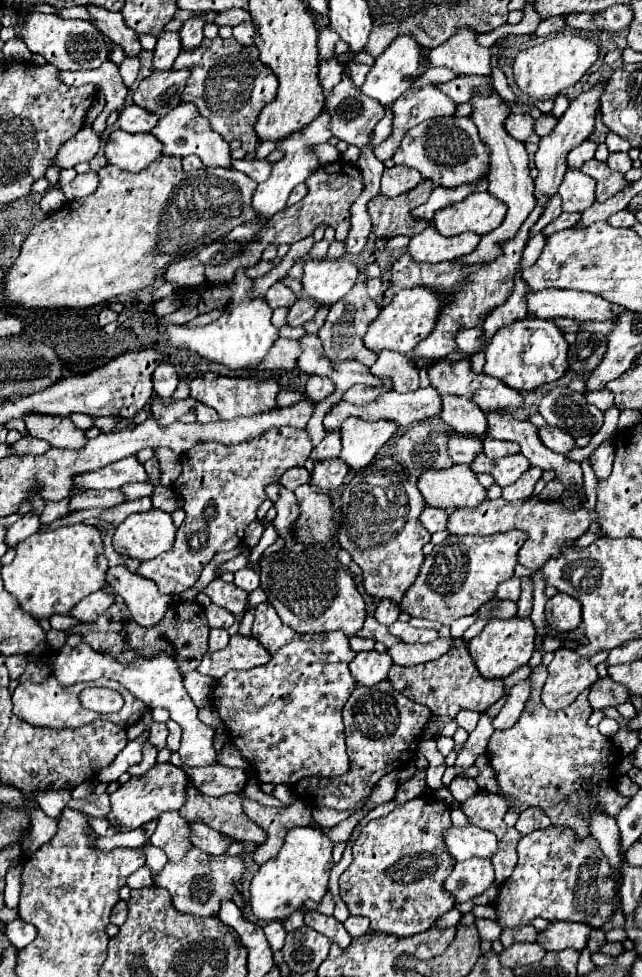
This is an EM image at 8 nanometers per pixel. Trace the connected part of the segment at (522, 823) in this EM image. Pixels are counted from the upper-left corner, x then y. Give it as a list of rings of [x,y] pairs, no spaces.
[[[530,807],[530,809],[522,811],[520,817],[518,817],[518,821],[516,821],[516,829],[522,835],[528,835],[530,831],[536,831],[536,829],[546,829],[548,825],[550,825],[550,819],[538,807]]]

